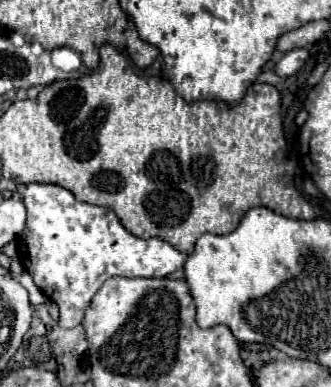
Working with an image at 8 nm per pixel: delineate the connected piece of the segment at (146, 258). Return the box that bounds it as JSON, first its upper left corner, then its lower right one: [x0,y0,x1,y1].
[18,184,186,328]

